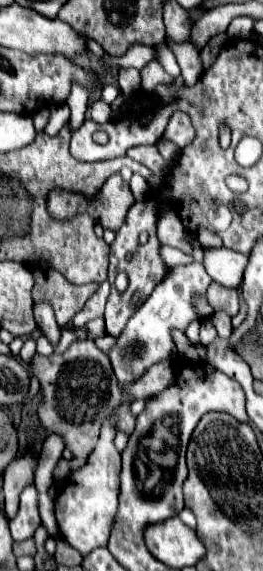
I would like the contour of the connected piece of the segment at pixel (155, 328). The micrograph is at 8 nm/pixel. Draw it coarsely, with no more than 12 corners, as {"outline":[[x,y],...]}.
{"outline":[[175,265],[109,351],[121,385],[175,359],[173,329],[201,319],[211,277]]}

